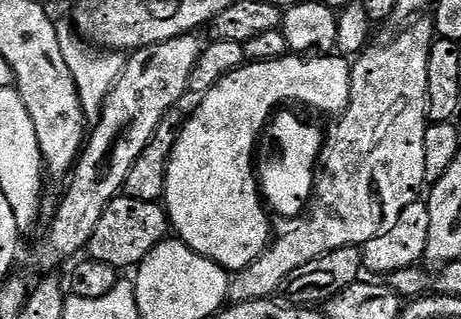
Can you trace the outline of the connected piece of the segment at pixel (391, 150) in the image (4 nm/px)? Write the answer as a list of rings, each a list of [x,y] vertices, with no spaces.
[[[421,16],[416,20],[410,21],[408,25],[394,36],[390,42],[381,42],[378,46],[374,44],[366,45],[360,54],[356,55],[351,62],[351,100],[347,104],[344,114],[336,119],[337,127],[333,131],[328,131],[327,141],[323,146],[323,173],[316,179],[315,193],[309,199],[309,209],[292,223],[293,226],[286,234],[281,234],[272,239],[269,245],[265,247],[264,252],[256,258],[251,264],[247,264],[247,268],[236,271],[229,279],[229,292],[227,295],[230,303],[235,302],[256,302],[258,300],[269,300],[280,291],[283,280],[287,276],[291,276],[291,272],[295,272],[295,268],[303,268],[303,264],[311,264],[311,260],[315,260],[319,256],[323,256],[327,252],[335,252],[339,248],[347,248],[348,246],[364,247],[367,240],[375,240],[375,236],[379,236],[387,228],[391,228],[391,224],[395,224],[395,220],[399,220],[399,212],[403,212],[403,208],[407,208],[407,204],[418,201],[421,186],[426,185],[425,173],[427,172],[427,151],[423,149],[423,136],[427,119],[429,117],[429,89],[427,88],[427,60],[431,56],[431,48],[435,41],[435,27],[432,17]]]

